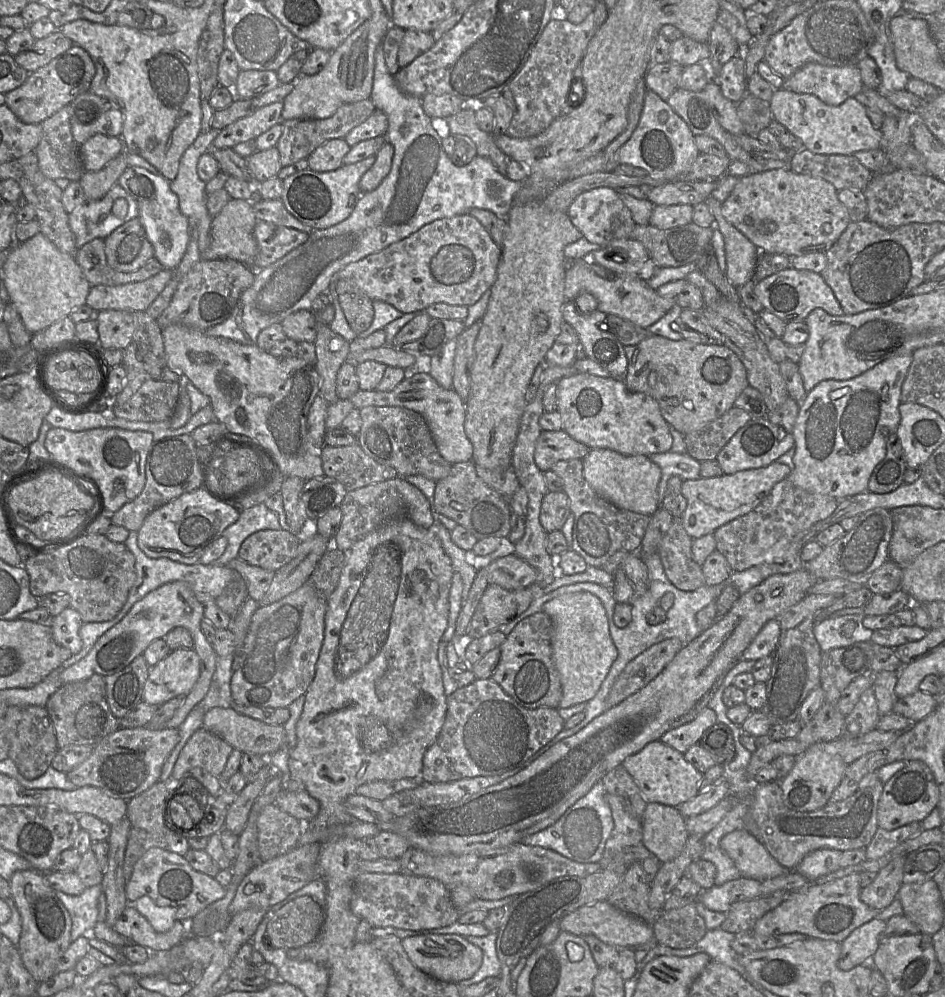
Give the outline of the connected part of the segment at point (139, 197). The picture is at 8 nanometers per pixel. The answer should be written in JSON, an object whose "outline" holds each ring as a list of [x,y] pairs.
{"outline":[[[127,166],[116,184],[136,201],[139,209],[138,218],[146,238],[153,246],[154,258],[164,269],[174,271],[187,250],[190,230],[187,217],[180,211],[178,197],[170,188],[170,181],[146,169]]]}

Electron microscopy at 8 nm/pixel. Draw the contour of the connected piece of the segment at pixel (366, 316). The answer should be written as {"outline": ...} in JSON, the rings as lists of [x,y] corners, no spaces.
{"outline":[[[336,279],[329,288],[337,295],[346,320],[356,333],[367,330],[374,319],[373,300],[350,280]]]}

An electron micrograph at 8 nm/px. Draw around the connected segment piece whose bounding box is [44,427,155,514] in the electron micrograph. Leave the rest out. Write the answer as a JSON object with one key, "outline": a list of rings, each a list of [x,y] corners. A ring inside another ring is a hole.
{"outline":[[[52,427],[44,446],[52,459],[92,477],[102,493],[106,512],[113,514],[142,492],[146,458],[154,441],[152,433],[140,430],[107,427],[74,432]]]}

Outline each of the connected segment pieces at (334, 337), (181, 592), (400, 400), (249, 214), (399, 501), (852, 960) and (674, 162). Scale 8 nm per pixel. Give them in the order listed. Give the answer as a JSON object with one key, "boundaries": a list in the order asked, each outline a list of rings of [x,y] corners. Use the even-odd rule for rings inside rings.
{"boundaries":[[[[317,321],[315,346],[316,362],[314,367],[320,377],[320,391],[328,402],[336,402],[336,379],[340,367],[351,353],[350,341],[332,331],[328,324]]],[[[174,581],[163,584],[137,601],[117,624],[98,638],[85,657],[63,670],[60,674],[60,681],[62,684],[66,684],[84,680],[96,674],[107,676],[117,673],[128,666],[137,656],[142,655],[152,641],[158,638],[163,639],[169,631],[176,627],[184,627],[189,630],[194,641],[193,649],[200,659],[205,659],[210,654],[213,656],[213,671],[208,691],[216,671],[218,656],[202,632],[201,621],[203,619],[204,605],[196,598],[187,582]]],[[[427,372],[406,374],[405,378],[391,391],[359,389],[350,401],[355,409],[368,406],[397,406],[419,413],[427,422],[433,440],[441,456],[451,464],[472,461],[473,445],[464,429],[466,402],[453,389],[445,389]]],[[[231,199],[212,217],[211,242],[202,259],[227,258],[252,267],[257,254],[253,235],[256,221],[251,202]]],[[[403,477],[347,491],[340,508],[342,520],[332,538],[332,543],[334,544],[333,547],[339,548],[342,552],[393,519],[408,518],[415,525],[426,529],[431,529],[434,523],[430,501],[419,489],[407,482]]],[[[875,917],[853,930],[840,944],[841,953],[838,967],[851,970],[857,965],[870,963],[880,940],[884,936],[886,922]]],[[[647,90],[644,99],[644,106],[639,123],[631,137],[617,152],[617,162],[642,168],[648,175],[657,180],[680,180],[691,169],[693,163],[700,154],[695,141],[695,135],[686,122],[656,93]]]]}

